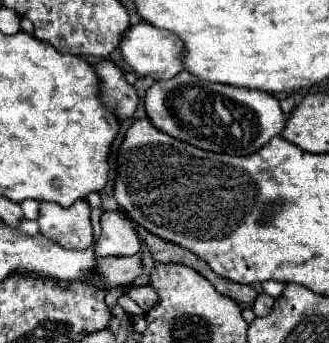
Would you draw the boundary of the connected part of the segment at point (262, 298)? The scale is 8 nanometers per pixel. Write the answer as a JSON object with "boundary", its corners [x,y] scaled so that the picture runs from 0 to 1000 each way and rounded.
{"boundary":[[[787,857],[781,875],[769,880],[769,910],[775,910],[775,921],[781,921],[781,927],[812,921],[812,915],[824,910],[830,886],[836,886],[836,869],[824,869],[824,863],[812,863],[812,857]]]}

